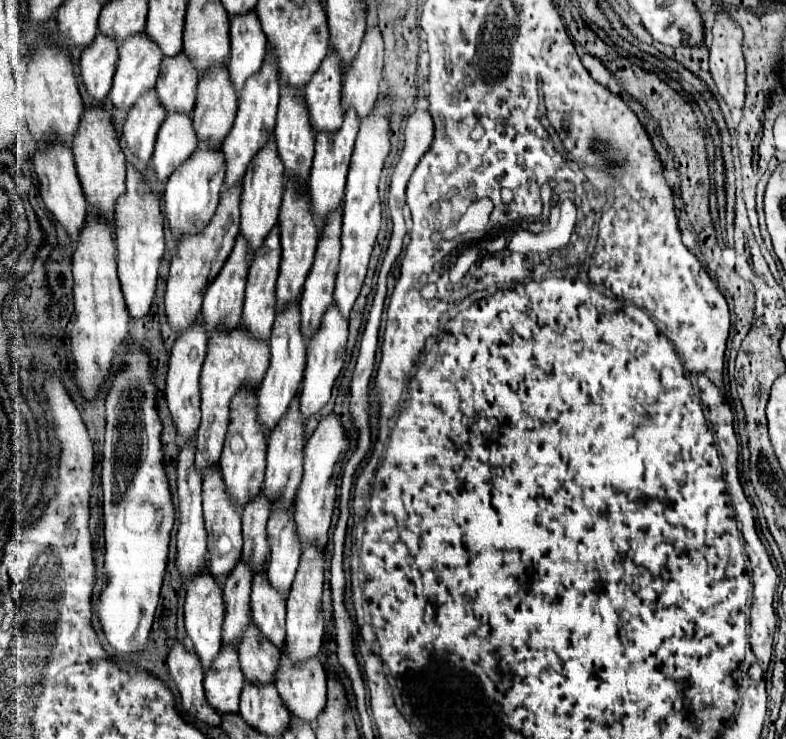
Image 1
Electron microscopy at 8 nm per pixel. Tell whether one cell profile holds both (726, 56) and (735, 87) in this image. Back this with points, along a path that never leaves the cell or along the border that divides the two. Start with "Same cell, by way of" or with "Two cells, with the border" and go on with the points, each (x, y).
Same cell, by way of (731, 69)

